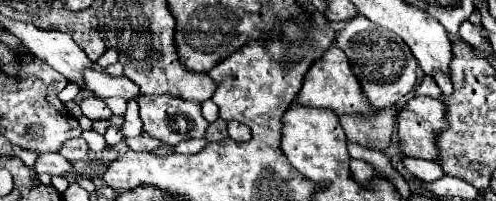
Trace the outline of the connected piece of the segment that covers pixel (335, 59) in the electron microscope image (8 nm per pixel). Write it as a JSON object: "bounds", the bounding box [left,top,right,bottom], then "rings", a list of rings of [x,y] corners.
{"bounds":[297,47,373,115],"rings":[[[331,47],[321,61],[317,61],[309,73],[305,75],[303,87],[297,95],[297,103],[305,105],[305,107],[323,107],[323,109],[331,109],[337,115],[353,115],[353,113],[373,113],[373,107],[369,107],[369,103],[365,103],[365,99],[361,99],[361,87],[357,83],[357,77],[353,75],[349,61],[345,59],[345,55],[341,55],[339,47]]]}

